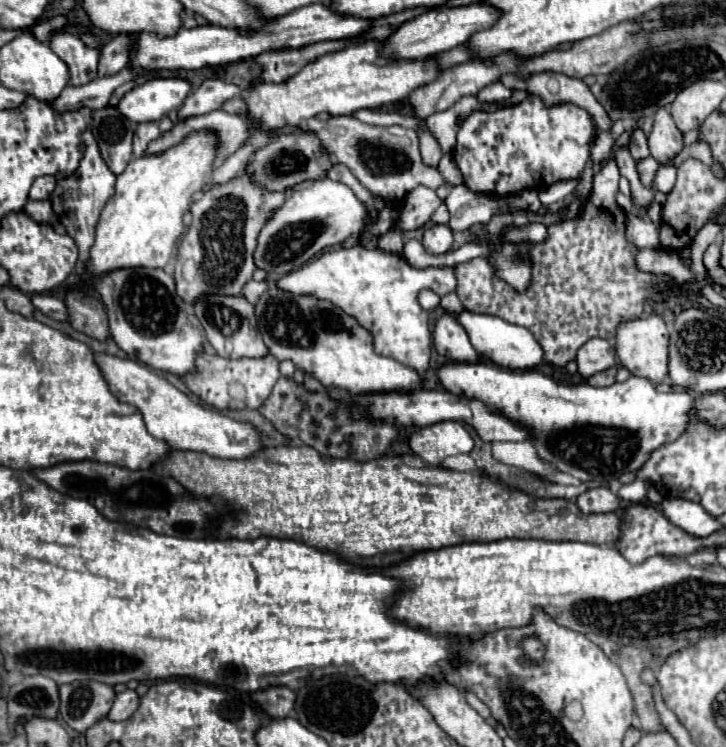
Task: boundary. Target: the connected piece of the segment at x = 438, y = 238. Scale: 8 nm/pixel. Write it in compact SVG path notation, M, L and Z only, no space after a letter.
M435 224L429 226L423 232L423 240L421 240L423 248L431 254L445 254L453 248L453 232L447 224Z

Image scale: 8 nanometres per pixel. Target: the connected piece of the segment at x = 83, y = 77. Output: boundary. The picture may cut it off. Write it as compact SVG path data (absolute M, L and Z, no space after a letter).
M57 34L51 38L49 46L69 68L69 86L83 86L97 78L99 50L87 48L73 34Z

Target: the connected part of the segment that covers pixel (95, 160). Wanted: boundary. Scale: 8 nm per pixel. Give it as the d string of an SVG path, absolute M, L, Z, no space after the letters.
M91 128L81 132L81 146L85 148L85 152L79 162L79 168L69 178L57 180L57 188L51 196L53 212L59 216L67 234L75 240L75 244L79 248L79 262L77 262L79 274L83 272L83 262L87 260L89 248L93 246L93 240L95 240L95 224L97 224L99 212L105 206L105 202L113 196L113 186L115 186L115 174L109 170L107 162L101 158L101 152L97 148Z

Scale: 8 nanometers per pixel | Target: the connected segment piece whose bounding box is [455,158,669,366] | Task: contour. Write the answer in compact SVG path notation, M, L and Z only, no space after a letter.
M613 158L593 180L591 194L579 218L551 226L551 238L543 244L533 244L533 282L527 292L519 294L497 280L487 258L473 258L455 266L457 296L465 310L499 316L511 324L525 326L541 344L545 362L555 366L565 366L569 360L575 360L585 340L615 338L621 322L641 318L647 298L665 298L655 294L651 284L669 280L669 276L645 274L635 266L637 248L625 240L625 212L615 202L619 170Z

